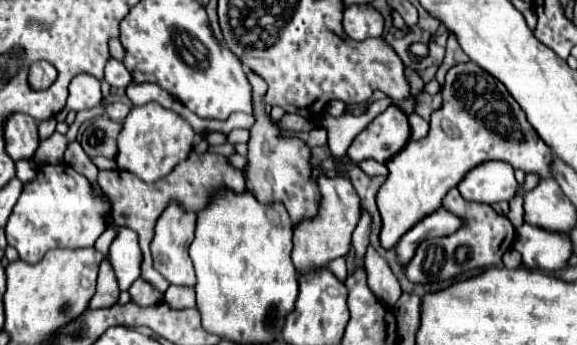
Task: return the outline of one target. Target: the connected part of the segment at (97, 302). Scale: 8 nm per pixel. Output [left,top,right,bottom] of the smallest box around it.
[90,260,118,308]

